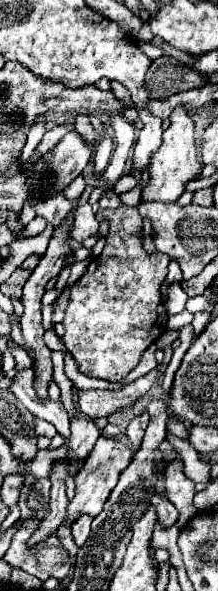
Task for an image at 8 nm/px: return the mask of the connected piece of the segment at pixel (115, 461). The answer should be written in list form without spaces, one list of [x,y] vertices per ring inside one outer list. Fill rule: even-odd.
[[[100,437],[96,441],[90,457],[86,459],[84,469],[80,469],[80,473],[74,477],[76,479],[76,493],[68,503],[64,523],[72,525],[76,521],[76,517],[82,517],[82,515],[96,517],[100,513],[100,509],[104,507],[104,501],[108,499],[108,493],[112,493],[112,489],[116,487],[116,481],[118,481],[120,473],[130,465],[130,461],[132,461],[132,451],[128,449],[126,443],[122,443],[120,439]]]

